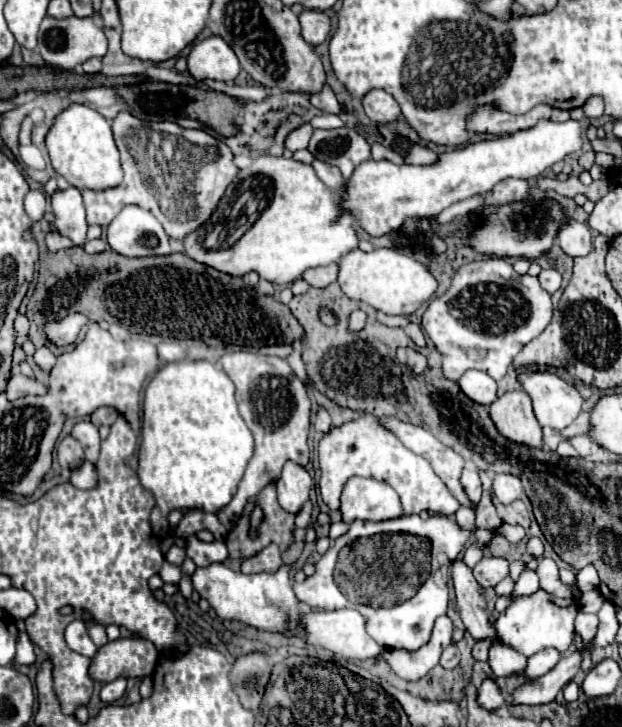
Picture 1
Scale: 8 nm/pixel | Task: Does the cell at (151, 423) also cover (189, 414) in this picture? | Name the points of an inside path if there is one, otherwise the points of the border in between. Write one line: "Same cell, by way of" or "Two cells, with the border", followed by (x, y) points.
Same cell, by way of (170, 416)

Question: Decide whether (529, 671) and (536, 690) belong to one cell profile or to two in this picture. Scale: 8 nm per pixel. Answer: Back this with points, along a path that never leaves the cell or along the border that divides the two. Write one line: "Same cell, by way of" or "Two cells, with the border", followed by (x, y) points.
Two cells, with the border (528, 680), (539, 678), (550, 672), (563, 655)

